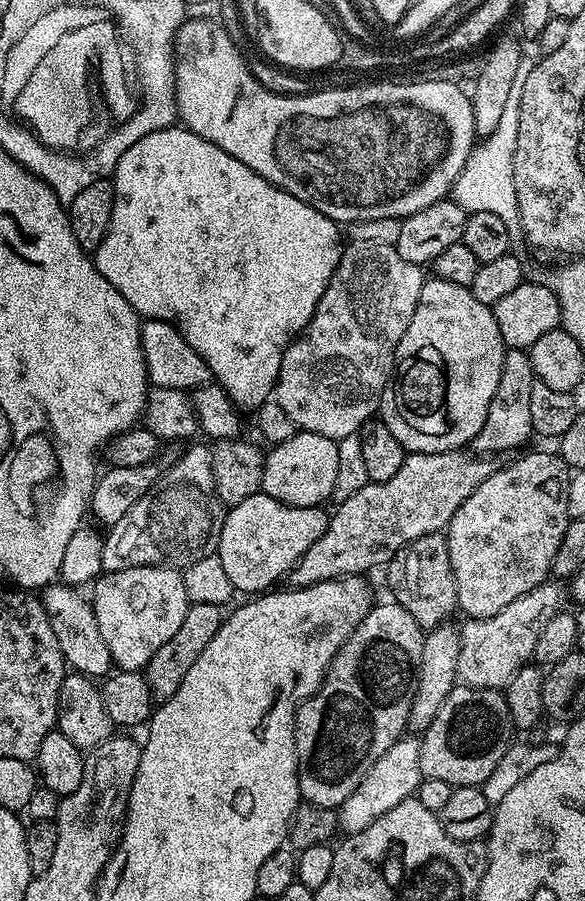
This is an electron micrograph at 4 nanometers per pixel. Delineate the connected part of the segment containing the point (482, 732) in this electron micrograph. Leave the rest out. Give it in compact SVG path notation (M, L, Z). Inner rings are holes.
M457 686L442 702L434 722L419 737L420 742L420 774L425 780L438 778L438 782L451 784L453 788L474 788L482 786L490 774L494 774L494 766L502 762L502 754L514 743L514 725L508 706L507 695L498 688L470 688Z

